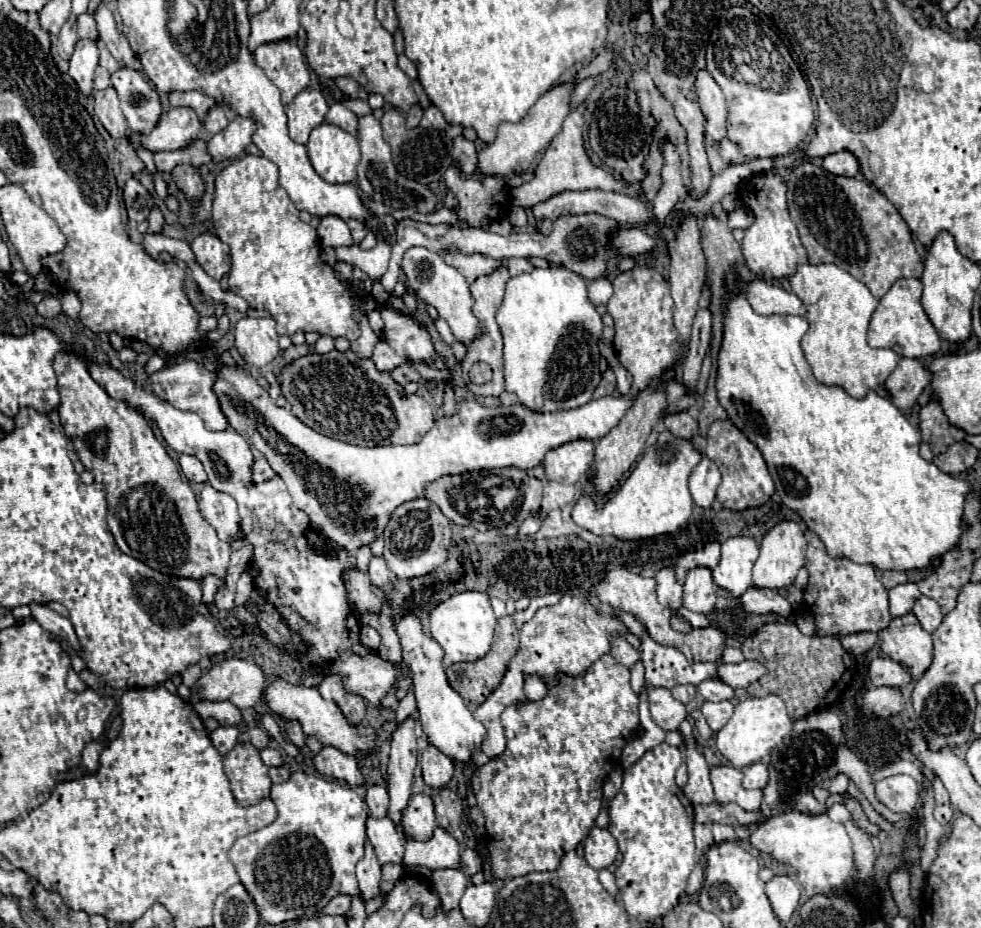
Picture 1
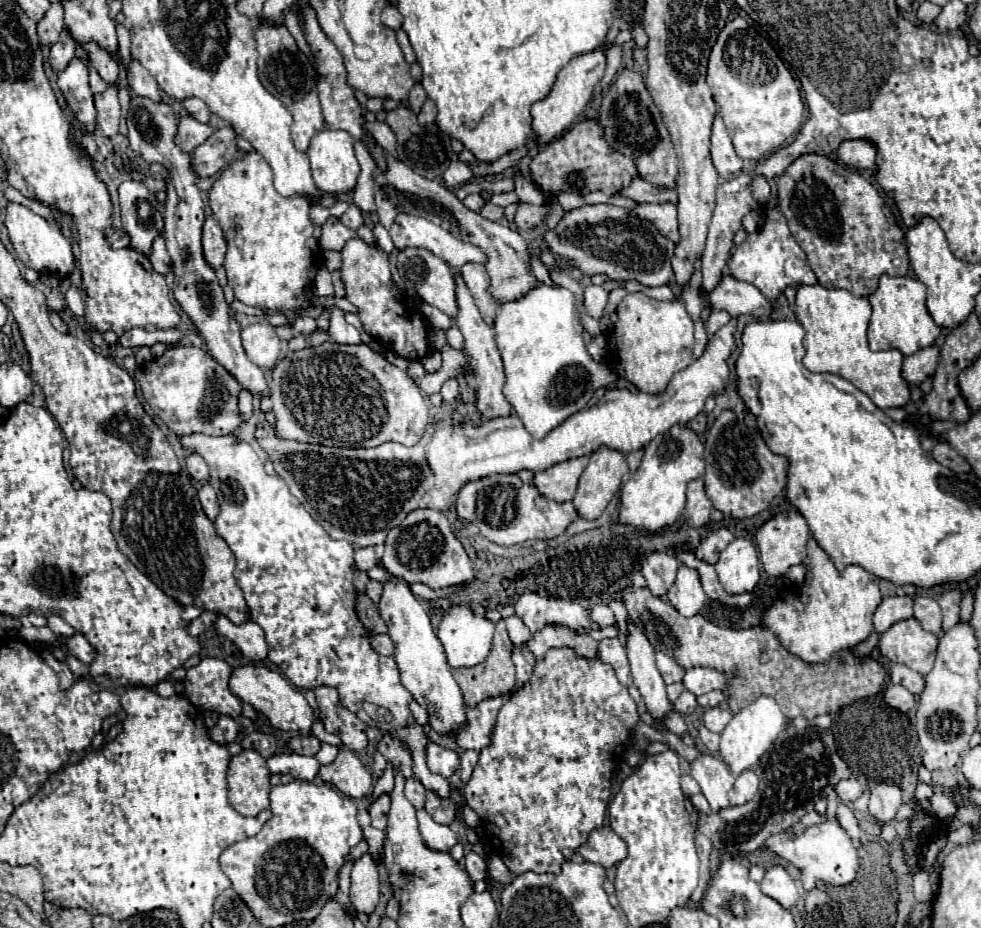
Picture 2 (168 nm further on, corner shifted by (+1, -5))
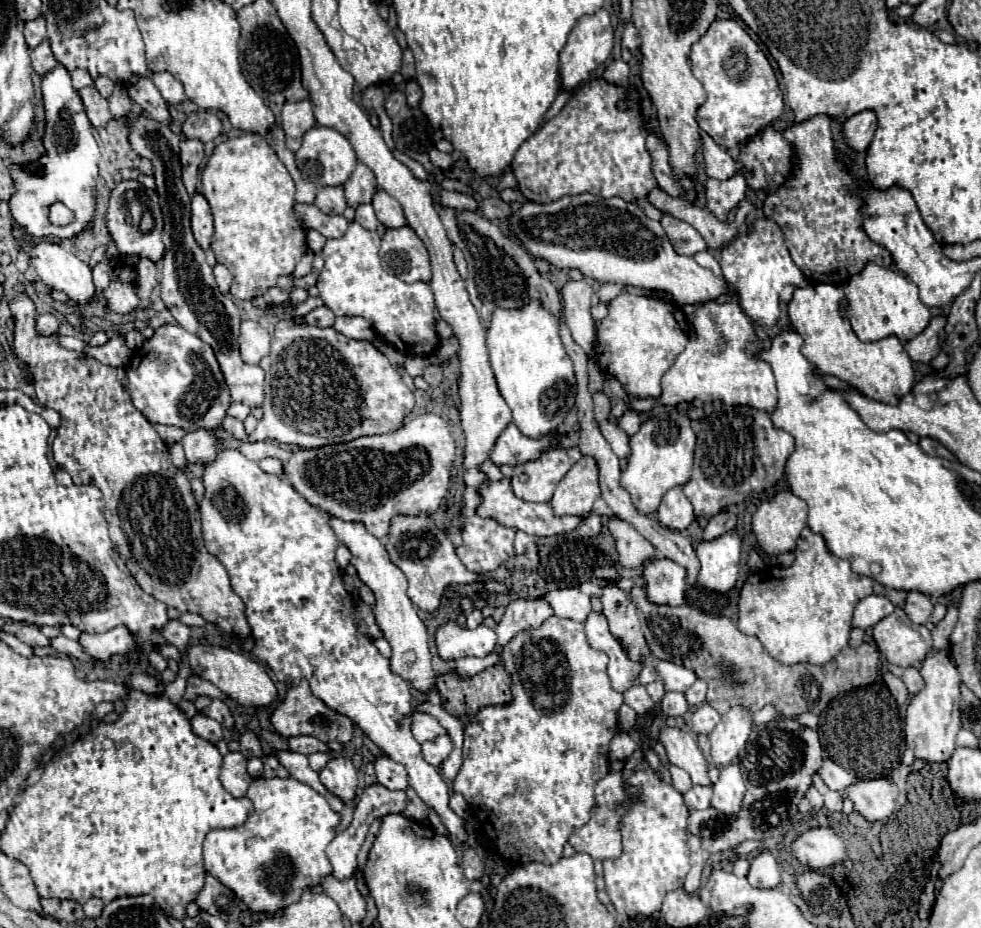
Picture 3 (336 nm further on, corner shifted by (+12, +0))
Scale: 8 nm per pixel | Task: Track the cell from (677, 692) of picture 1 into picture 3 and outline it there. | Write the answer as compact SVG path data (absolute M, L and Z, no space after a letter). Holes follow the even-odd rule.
M667 692L659 704L663 716L683 716L689 710L689 704L681 692Z

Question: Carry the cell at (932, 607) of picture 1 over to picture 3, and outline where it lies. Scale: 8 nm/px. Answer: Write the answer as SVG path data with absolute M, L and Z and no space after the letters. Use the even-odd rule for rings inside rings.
M909 592L907 604L905 604L905 614L911 618L915 624L925 624L933 612L933 602L929 596L921 592Z

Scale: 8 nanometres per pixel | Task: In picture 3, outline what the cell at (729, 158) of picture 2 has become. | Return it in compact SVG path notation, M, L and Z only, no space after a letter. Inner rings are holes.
M701 132L703 138L703 156L705 156L705 172L715 180L729 180L737 174L737 162L727 154L725 148L715 144L709 134Z

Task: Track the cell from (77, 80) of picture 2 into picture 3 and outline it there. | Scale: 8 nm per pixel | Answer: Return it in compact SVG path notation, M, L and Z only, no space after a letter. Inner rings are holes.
M57 66L41 80L43 108L45 108L45 132L43 132L43 156L37 158L37 170L25 170L11 164L9 174L15 184L9 208L15 224L33 238L73 238L95 212L95 182L99 164L99 146L93 138L93 126L85 114L83 102L77 90L71 86L71 76L63 66ZM55 202L69 204L75 212L75 222L69 226L53 226L49 222L49 206Z

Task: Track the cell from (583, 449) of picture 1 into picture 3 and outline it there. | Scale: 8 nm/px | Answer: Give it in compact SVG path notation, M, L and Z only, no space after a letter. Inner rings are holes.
M555 448L555 450L547 450L543 452L537 460L529 460L525 464L519 464L513 468L513 476L511 476L511 490L517 498L525 500L525 502L549 502L559 480L569 472L569 468L581 458L583 454L577 448Z

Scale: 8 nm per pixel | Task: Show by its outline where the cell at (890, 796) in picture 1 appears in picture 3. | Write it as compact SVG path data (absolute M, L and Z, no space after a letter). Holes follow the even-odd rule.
M887 778L857 780L845 788L845 796L853 800L855 812L869 822L885 820L895 812L897 792L897 786Z

